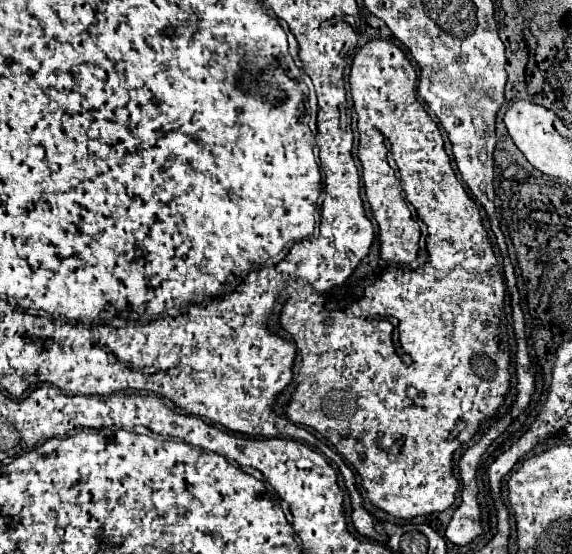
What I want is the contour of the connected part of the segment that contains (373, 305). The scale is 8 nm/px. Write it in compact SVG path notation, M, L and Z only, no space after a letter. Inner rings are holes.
M374 39L374 41L368 41L368 43L366 43L366 45L364 45L364 47L362 47L362 49L360 49L360 51L358 51L358 53L356 53L356 55L354 55L354 61L352 61L352 71L350 71L350 91L352 91L352 101L354 101L354 109L356 109L356 113L358 113L358 133L360 133L360 147L358 147L358 159L360 159L360 163L362 163L362 179L364 179L364 189L366 189L366 199L368 199L368 203L370 203L370 209L372 209L372 213L374 213L374 219L376 219L376 223L378 223L378 239L379 239L379 242L380 242L380 244L381 244L381 259L382 259L382 261L383 261L383 263L386 263L386 264L387 264L387 265L389 265L389 264L390 264L390 263L392 263L392 262L393 262L393 263L397 263L397 264L401 264L401 263L404 263L404 266L406 266L406 265L409 265L409 264L410 264L410 263L411 263L411 262L412 262L412 261L414 261L414 260L416 260L416 259L417 259L417 258L418 258L418 250L419 250L419 240L420 240L420 235L421 235L421 233L420 233L420 228L419 228L419 226L418 226L418 223L416 223L416 221L414 221L414 219L412 219L412 213L410 213L410 209L408 209L408 203L406 203L406 201L404 201L404 199L402 199L402 190L403 190L403 192L404 192L404 193L406 193L406 194L405 194L405 198L406 198L406 199L407 199L407 200L408 200L408 201L409 201L409 202L410 202L410 203L411 203L411 204L412 204L412 205L413 205L413 206L414 206L414 207L416 207L416 211L417 211L417 214L418 214L418 218L419 218L419 219L420 219L420 220L421 220L421 221L424 221L424 225L426 225L426 226L427 226L427 229L428 229L428 237L427 237L427 240L426 240L426 248L427 248L427 252L428 252L428 255L429 255L429 257L428 257L428 261L427 261L427 262L426 262L426 263L425 263L425 264L423 264L423 265L420 265L420 267L418 267L418 269L409 269L409 268L407 268L407 267L404 267L404 266L397 266L397 267L387 267L387 268L384 268L384 269L383 269L383 271L380 271L380 273L378 273L378 274L377 274L377 276L376 276L376 281L374 281L374 283L371 283L371 284L369 284L369 285L367 285L367 286L366 286L366 287L365 287L365 289L364 289L364 291L363 291L363 293L362 293L362 295L361 295L361 296L360 296L360 297L359 297L359 301L358 301L358 300L356 300L356 301L355 301L355 302L354 302L354 303L352 303L352 305L348 305L348 307L342 307L342 309L330 309L330 307L328 307L328 303L326 303L326 297L324 297L324 295L318 295L318 293L316 293L316 291L312 291L312 289L310 289L310 285L306 285L306 282L304 282L304 281L296 281L296 280L294 280L294 281L293 281L293 280L292 280L292 281L289 281L289 282L288 282L288 285L286 285L286 286L287 286L287 288L286 288L286 293L287 293L287 295L288 295L288 301L286 301L286 303L284 303L284 289L282 289L282 293L281 293L281 295L280 295L280 298L279 298L279 301L283 301L283 302L282 302L282 303L281 303L281 305L282 305L282 315L280 315L280 323L282 323L282 327L284 327L284 329L288 329L288 333L290 333L290 335L292 335L292 339L294 339L294 343L296 343L296 347L298 347L298 353L302 353L302 355L300 355L300 365L302 365L302 369L300 369L300 379L298 379L298 389L296 389L296 393L294 393L294 399L292 399L292 401L290 401L290 407L288 407L288 415L290 415L290 419L292 419L292 421L294 421L294 423L302 423L302 425L308 425L308 427L314 427L314 429L316 429L316 431L318 431L318 433L320 433L320 435L322 435L322 437L324 437L324 439L328 439L328 441L330 441L330 443L332 443L332 445L334 445L334 447L336 447L336 451L338 451L338 453L340 453L340 455L344 455L344 457L346 457L346 461L348 461L348 463L350 463L350 465L352 465L352 467L354 467L354 471L356 471L356 473L358 473L358 475L360 475L360 479L362 479L362 487L364 487L364 489L366 489L366 493L368 493L368 497L370 497L370 501L372 501L372 503L374 503L374 505L376 505L376 507L380 507L380 509L384 509L384 511L388 511L388 513L390 513L390 515L394 515L394 517L400 517L400 519L412 519L412 517L416 517L416 515L430 515L430 513L436 513L436 511L444 511L444 509L448 509L448 507L450 507L450 505L452 505L452 503L454 503L454 495L456 495L456 491L458 491L458 481L456 481L456 477L454 477L454 475L452 475L452 455L454 455L454 451L456 451L456 449L458 449L458 447L460 447L460 445L462 445L462 443L466 443L466 441L470 441L470 439L472 439L472 437L474 437L474 433L476 433L476 429L478 429L478 425L480 425L480 423L482 423L482 421L488 421L488 419L492 419L492 417L494 417L494 413L496 413L496 409L498 409L498 407L500 407L500 405L502 405L502 401L504 401L504 395L506 395L506 391L508 391L508 385L510 385L510 377L512 377L512 375L510 375L510 355L508 355L508 353L504 353L504 351L500 351L500 349L498 349L498 337L496 337L496 329L498 329L498 323L500 323L500 317L502 317L502 315L504 315L504 313L502 313L502 303L504 303L504 289L506 289L506 287L504 287L504 281L502 281L502 275L500 275L500 271L498 271L498 261L496 261L496 255L494 255L494 251L492 251L492 245L490 245L490 241L488 241L488 233L486 233L486 229L484 229L484 227L482 227L482 219L480 219L480 213L478 213L478 207L476 207L476 203L474 203L474 201L472 201L472 199L470 199L470 197L468 197L468 193L466 193L466 191L464 191L464 187L462 187L462 185L460 185L460 181L458 181L458 177L456 177L456 173L454 173L454 169L452 169L452 165L450 165L450 159L448 159L448 155L446 155L446 151L444 151L444 141L442 141L442 133L440 133L440 129L438 129L438 127L436 127L436 123L434 123L434 121L432 121L432 119L430 119L430 117L428 117L428 113L426 113L426 111L424 111L424 107L422 107L422 105L420 105L420 101L418 101L418 99L416 99L416 71L414 71L414 67L412 67L412 63L410 63L410 61L408 61L408 57L406 57L406 55L404 55L404 53L402 53L402 49L398 49L398 47L396 47L396 45L394 45L394 43L390 43L390 41L384 41L384 39ZM382 135L384 135L384 137L386 137L386 139L388 139L388 141L390 141L390 151L392 151L392 157L394 157L394 159L396 159L396 165L398 165L398 170L399 170L399 173L400 173L400 181L398 181L398 179L396 179L396 177L394 177L394 171L392 171L392 167L390 167L390 165L388 165L388 161L386 161L386 147L384 147L384 143L382 143L382 139L380 139L380 137L382 137ZM386 316L392 316L392 317L396 317L396 319L398 319L398 321L400 321L400 325L398 325L398 329L400 329L400 331L399 331L399 332L400 332L400 335L399 335L399 343L400 343L400 347L401 347L401 351L400 351L400 352L397 352L397 350L396 350L396 348L395 348L395 346L394 346L394 343L392 343L392 331L393 331L393 330L394 330L394 327L393 327L393 329L392 329L392 326L393 326L393 325L392 325L392 323L388 323L388 321L387 321L387 320L379 320L379 317L384 317L384 318L385 318L385 317L386 317ZM400 353L402 353L402 354L403 354L403 353L407 353L407 354L408 354L408 355L410 355L410 357L412 357L412 364L410 364L410 365L409 365L409 366L407 366L407 365L405 365L405 364L404 364L404 363L402 363L402 359L401 359L401 355L400 355ZM456 419L458 419L458 423L460 423L460 421L462 421L462 429L460 429L460 433L458 433L458 441L448 441L448 435L450 435L450 431L452 431L452 429L454 429L454 427L456 427ZM396 443L400 443L400 447L398 447L398 449L400 449L400 451L398 451L398 453L388 453L388 451L386 451L386 449L390 449L390 447L392 447L392 445L396 445Z

